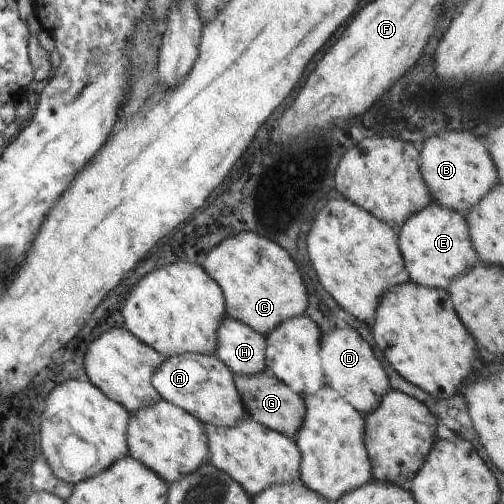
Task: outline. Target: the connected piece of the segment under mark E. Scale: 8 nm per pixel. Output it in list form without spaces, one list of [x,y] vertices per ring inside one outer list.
[[[430,203],[428,208],[423,208],[420,212],[416,212],[414,216],[410,216],[398,231],[398,242],[400,252],[404,260],[404,268],[406,268],[410,279],[424,288],[435,288],[447,291],[448,284],[456,278],[462,276],[466,272],[470,272],[470,268],[474,268],[480,262],[466,224],[465,217],[455,210],[444,208],[438,203]]]

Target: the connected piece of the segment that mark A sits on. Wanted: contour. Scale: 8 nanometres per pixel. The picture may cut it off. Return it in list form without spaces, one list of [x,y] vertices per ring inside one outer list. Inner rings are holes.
[[[185,353],[165,358],[153,373],[151,384],[164,401],[188,412],[202,424],[232,427],[248,415],[235,388],[232,372],[214,353]]]

